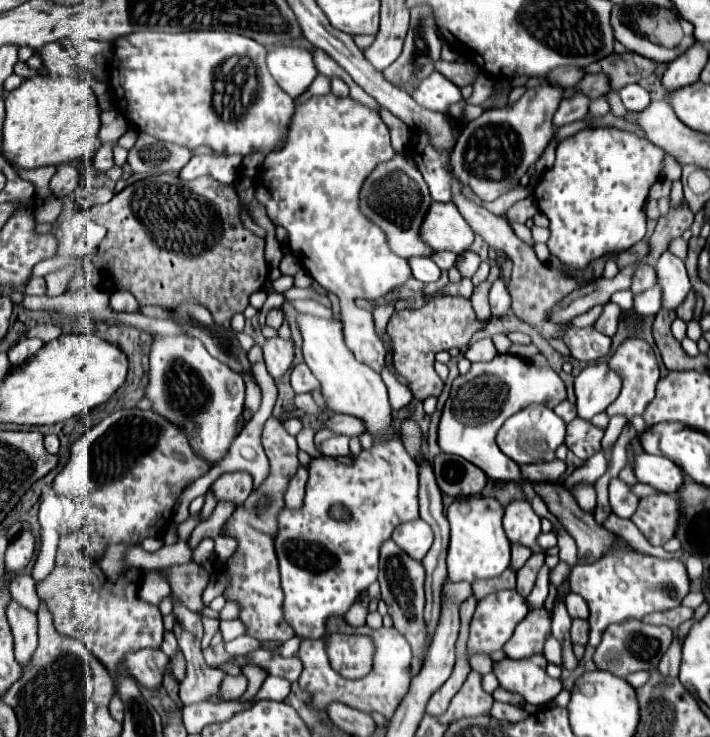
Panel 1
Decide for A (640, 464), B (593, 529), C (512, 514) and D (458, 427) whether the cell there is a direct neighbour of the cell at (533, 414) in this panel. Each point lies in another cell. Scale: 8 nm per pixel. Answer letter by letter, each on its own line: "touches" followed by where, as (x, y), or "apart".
A: apart
B: apart
C: apart
D: touches (505, 421)

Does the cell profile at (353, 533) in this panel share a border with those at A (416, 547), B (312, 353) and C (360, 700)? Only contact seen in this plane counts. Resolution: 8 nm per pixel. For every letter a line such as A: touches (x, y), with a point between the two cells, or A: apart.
A: touches (401, 523)
B: touches (386, 440)
C: touches (325, 630)

